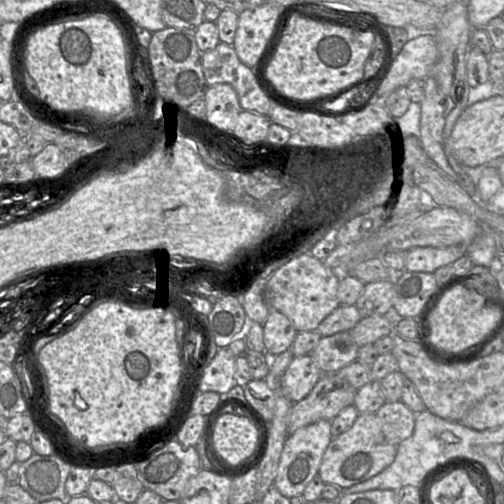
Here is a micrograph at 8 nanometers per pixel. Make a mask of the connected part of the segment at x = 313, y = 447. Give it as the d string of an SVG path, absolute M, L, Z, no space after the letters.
M319 420L289 434L283 446L273 486L289 499L303 494L308 483L318 474L322 458L331 440L329 420Z

